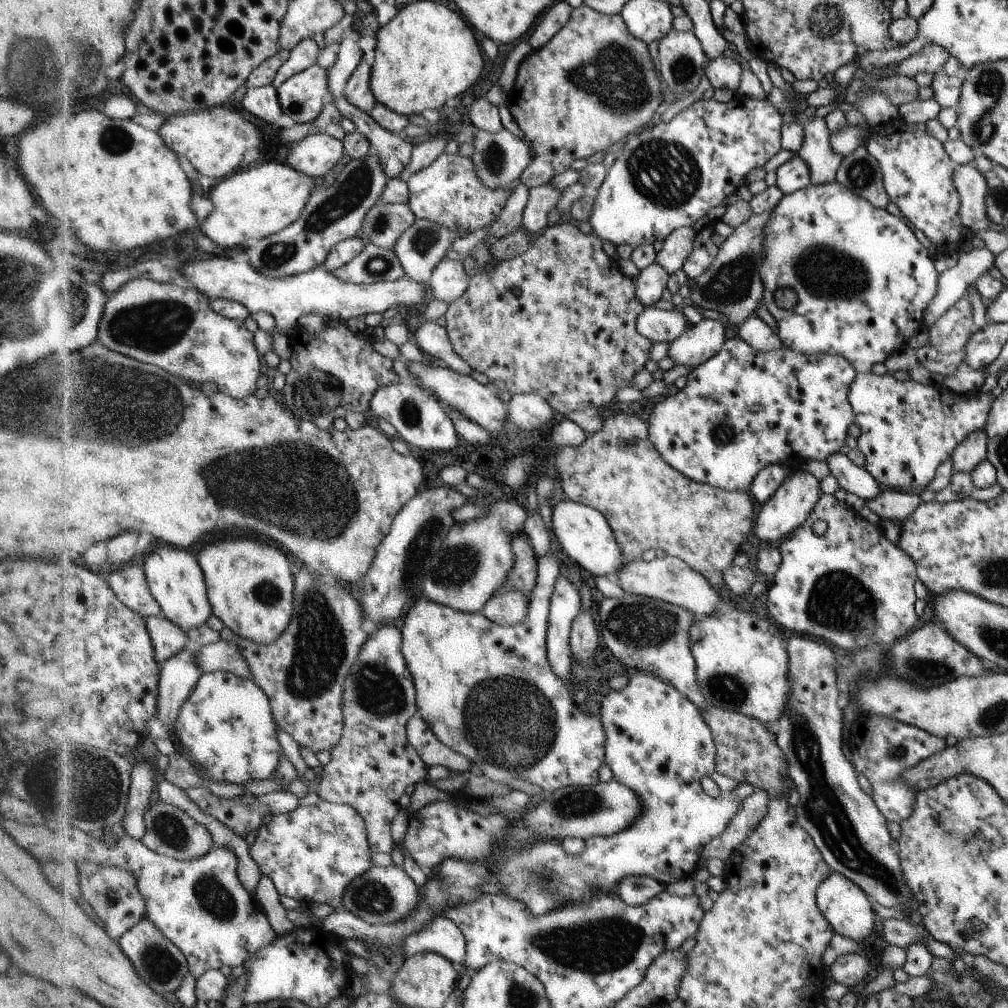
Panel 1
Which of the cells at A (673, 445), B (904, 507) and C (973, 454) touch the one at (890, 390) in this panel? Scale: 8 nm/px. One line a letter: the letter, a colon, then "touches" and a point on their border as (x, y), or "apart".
A: touches (849, 397)
B: touches (891, 488)
C: touches (966, 437)

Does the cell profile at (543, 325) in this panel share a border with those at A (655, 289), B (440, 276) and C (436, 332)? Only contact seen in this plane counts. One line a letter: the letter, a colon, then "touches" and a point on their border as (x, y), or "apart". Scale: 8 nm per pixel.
A: touches (641, 302)
B: touches (463, 291)
C: touches (455, 350)

